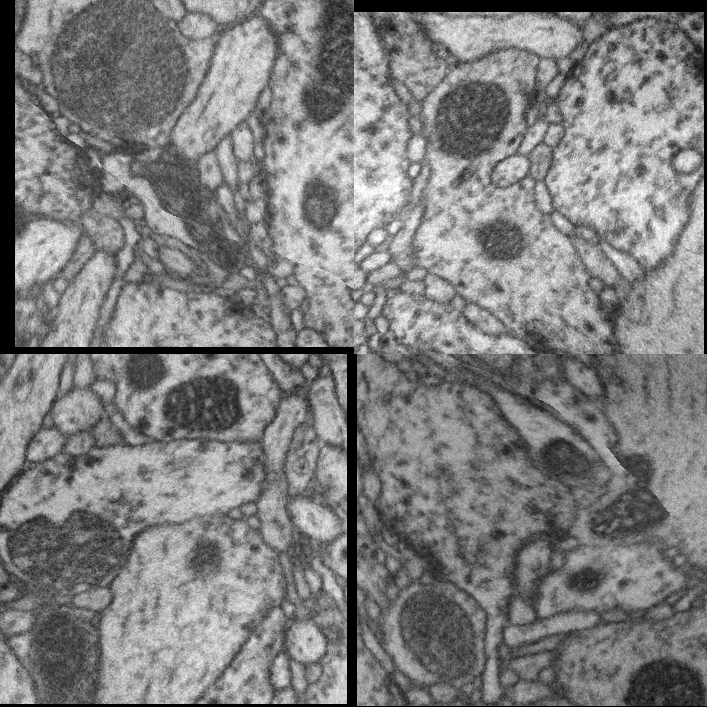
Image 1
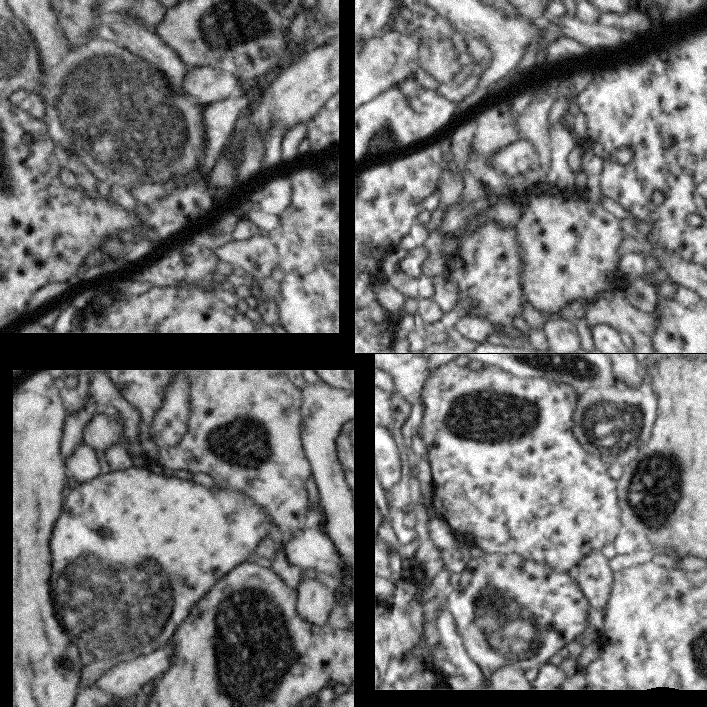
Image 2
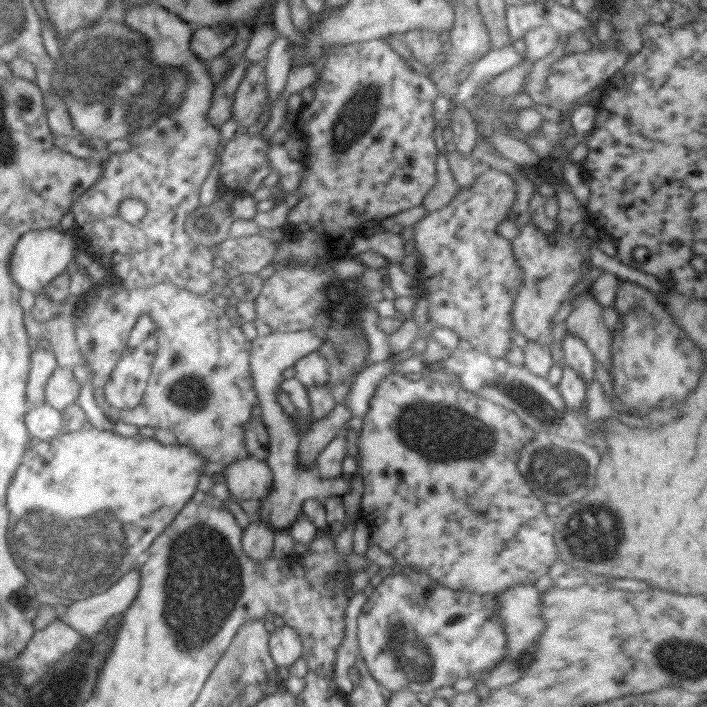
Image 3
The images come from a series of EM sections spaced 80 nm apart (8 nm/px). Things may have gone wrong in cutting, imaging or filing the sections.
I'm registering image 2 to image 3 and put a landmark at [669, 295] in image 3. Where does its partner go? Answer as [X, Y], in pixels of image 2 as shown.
[694, 274]

